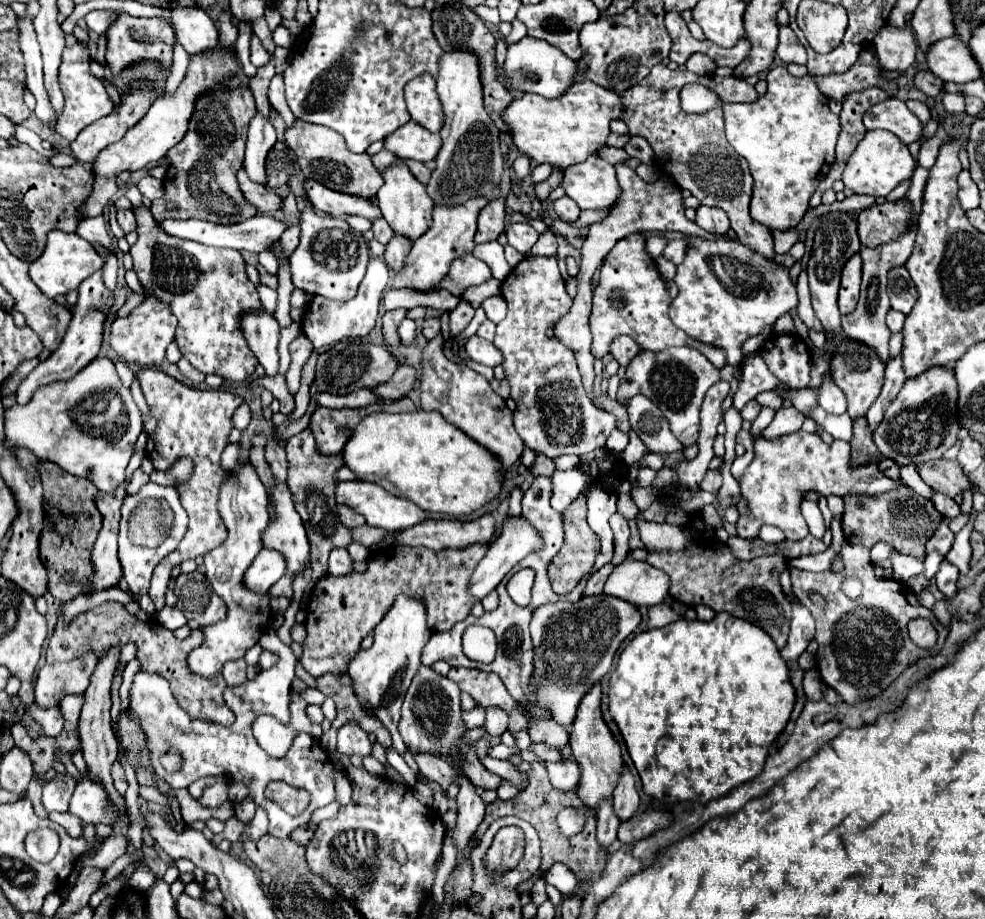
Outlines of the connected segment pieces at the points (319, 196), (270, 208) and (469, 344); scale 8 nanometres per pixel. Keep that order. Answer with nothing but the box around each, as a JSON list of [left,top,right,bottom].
[[304,179,382,221],[238,167,282,215],[464,337,502,367]]

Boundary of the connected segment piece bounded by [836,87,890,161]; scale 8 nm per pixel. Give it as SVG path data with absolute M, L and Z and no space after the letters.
M868 87L868 91L856 91L856 95L848 95L842 103L842 113L840 113L840 123L842 123L842 133L836 145L836 159L848 161L852 151L856 149L858 141L864 137L866 129L862 125L862 115L874 105L890 99L890 95L884 95L880 87Z

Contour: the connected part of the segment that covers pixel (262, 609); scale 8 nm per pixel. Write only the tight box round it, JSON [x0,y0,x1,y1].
[188,465,272,679]

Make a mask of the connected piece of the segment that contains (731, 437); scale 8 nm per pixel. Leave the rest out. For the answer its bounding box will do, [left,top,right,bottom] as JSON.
[724,407,742,465]

